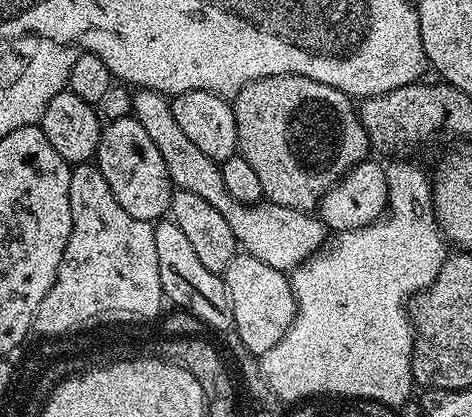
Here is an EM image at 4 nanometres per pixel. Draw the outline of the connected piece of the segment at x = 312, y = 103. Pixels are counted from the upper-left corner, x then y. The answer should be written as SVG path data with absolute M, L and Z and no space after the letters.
M292 73L261 77L242 88L232 101L238 136L237 152L256 171L260 178L262 196L271 205L314 211L322 195L336 184L343 175L371 156L370 140L360 123L353 100L328 83L313 81L307 77L295 77Z

